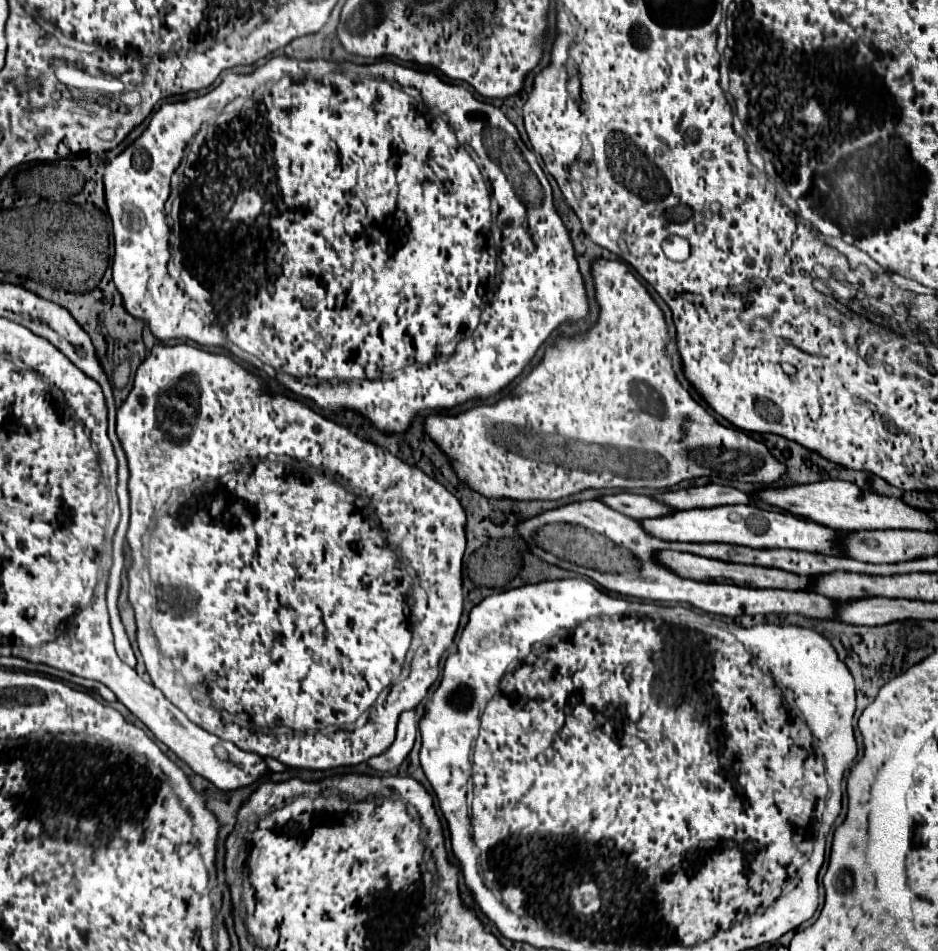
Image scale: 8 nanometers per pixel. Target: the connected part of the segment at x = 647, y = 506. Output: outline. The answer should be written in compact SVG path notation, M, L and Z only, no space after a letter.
M618 493L618 495L602 495L602 503L612 507L614 511L632 517L632 519L650 519L658 515L668 515L672 507L666 507L646 495L634 495L634 493Z

